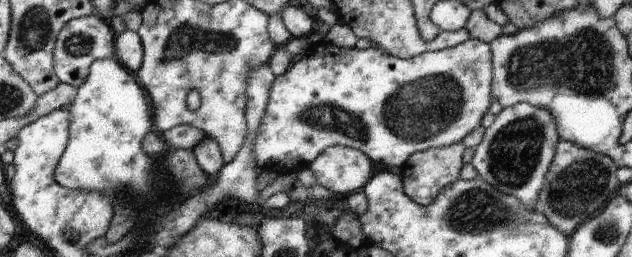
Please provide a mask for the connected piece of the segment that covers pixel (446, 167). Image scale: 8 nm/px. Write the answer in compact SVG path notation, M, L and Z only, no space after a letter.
M456 143L449 147L425 149L409 156L409 159L401 166L400 175L404 192L420 206L425 207L432 204L440 191L449 188L453 182L459 179L462 167L465 165L462 161L464 150L464 143Z

